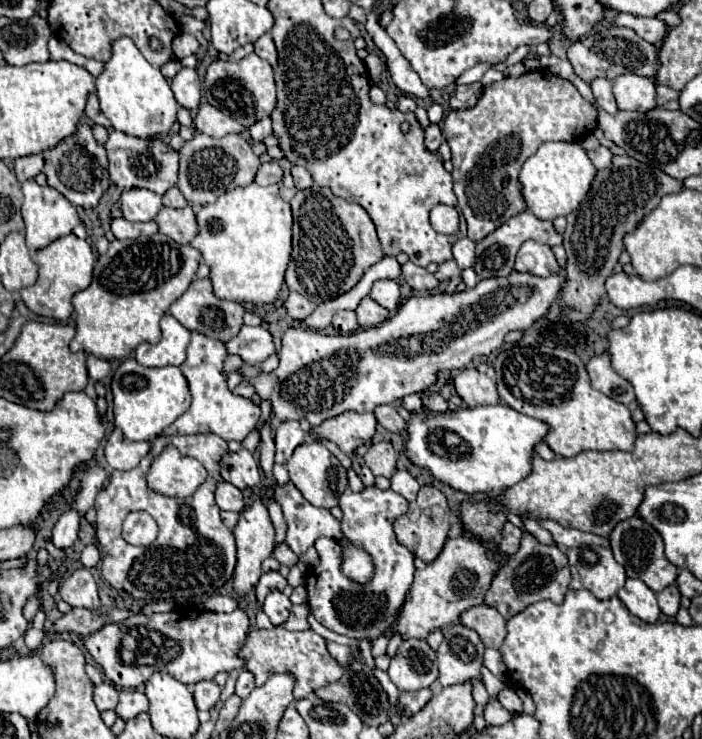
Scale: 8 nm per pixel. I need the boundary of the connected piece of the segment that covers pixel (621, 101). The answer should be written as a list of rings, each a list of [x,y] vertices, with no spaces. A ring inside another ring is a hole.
[[[634,73],[620,75],[612,81],[618,109],[624,111],[648,111],[656,107],[656,83]]]

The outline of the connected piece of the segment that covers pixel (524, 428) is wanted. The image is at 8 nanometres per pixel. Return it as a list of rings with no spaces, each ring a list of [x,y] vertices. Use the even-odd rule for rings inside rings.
[[[484,405],[446,413],[426,411],[424,417],[412,415],[408,423],[406,451],[412,463],[428,467],[430,473],[450,487],[474,493],[502,493],[532,471],[534,447],[548,435],[544,421],[526,417],[510,405]]]

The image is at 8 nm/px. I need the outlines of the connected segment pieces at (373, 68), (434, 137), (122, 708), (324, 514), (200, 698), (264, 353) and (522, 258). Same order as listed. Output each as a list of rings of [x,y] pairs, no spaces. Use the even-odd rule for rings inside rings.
[[[370,51],[370,55],[364,59],[364,63],[366,63],[366,67],[368,67],[370,79],[372,79],[374,83],[378,83],[378,81],[380,81],[380,75],[382,75],[382,71],[384,71],[384,63],[382,63],[382,59],[380,59],[376,53]]]
[[[430,123],[428,127],[426,127],[426,147],[430,149],[430,151],[436,151],[438,147],[440,147],[440,143],[442,143],[442,131],[440,131],[440,127],[438,125],[434,125],[434,123]]]
[[[122,689],[116,715],[122,719],[132,719],[142,711],[148,711],[148,697],[144,697],[138,689]]]
[[[292,483],[276,485],[274,495],[282,505],[288,525],[286,543],[296,555],[302,555],[308,547],[312,547],[318,537],[342,537],[340,523],[332,517],[332,513],[310,505]]]
[[[208,679],[208,681],[198,681],[194,687],[192,687],[192,693],[194,693],[194,701],[196,701],[196,707],[198,709],[210,709],[218,703],[220,699],[220,687]]]
[[[244,325],[242,331],[226,343],[228,353],[238,353],[246,365],[260,367],[262,361],[266,361],[272,355],[274,347],[274,335],[264,327],[250,327]]]
[[[526,241],[516,255],[514,269],[520,273],[532,273],[538,277],[550,277],[552,273],[556,273],[556,269],[560,269],[560,265],[554,257],[552,247],[536,241]]]

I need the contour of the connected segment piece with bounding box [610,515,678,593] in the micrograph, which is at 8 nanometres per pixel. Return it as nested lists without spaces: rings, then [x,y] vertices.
[[[636,515],[630,517],[628,521],[620,521],[620,525],[616,525],[616,529],[612,529],[610,547],[612,547],[616,561],[626,569],[626,575],[642,579],[656,593],[662,591],[664,587],[672,585],[678,577],[678,569],[664,557],[664,541],[662,541],[660,533],[656,533],[656,529],[652,529],[652,525],[648,525],[646,521],[640,521],[640,517],[636,517]]]

